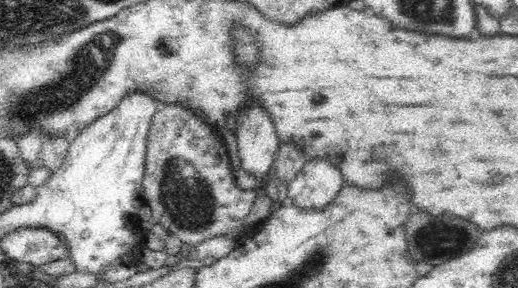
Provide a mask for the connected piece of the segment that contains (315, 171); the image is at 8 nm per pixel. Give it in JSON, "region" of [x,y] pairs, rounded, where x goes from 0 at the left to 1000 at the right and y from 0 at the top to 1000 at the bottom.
{"region":[[[598,556],[556,649],[564,712],[591,729],[622,729],[653,681],[660,604],[633,556]]]}

